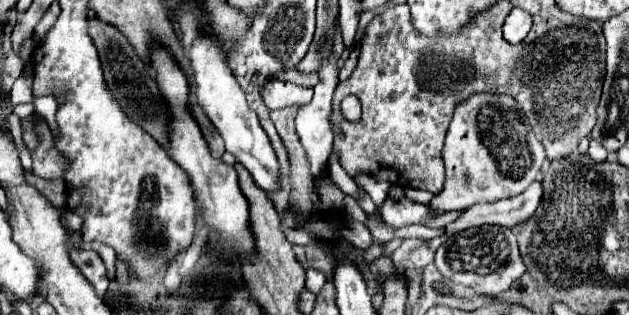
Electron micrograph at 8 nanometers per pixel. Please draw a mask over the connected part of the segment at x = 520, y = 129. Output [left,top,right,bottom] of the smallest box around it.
[429,92,545,214]

